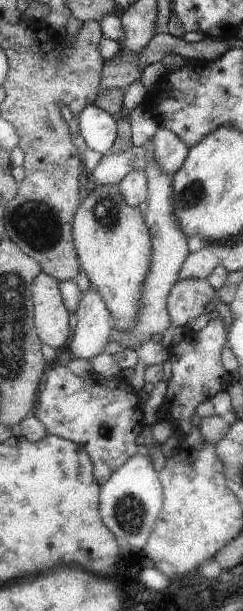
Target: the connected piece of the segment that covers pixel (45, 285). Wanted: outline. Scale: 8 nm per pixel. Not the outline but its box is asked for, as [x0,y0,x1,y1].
[32,273,72,350]

